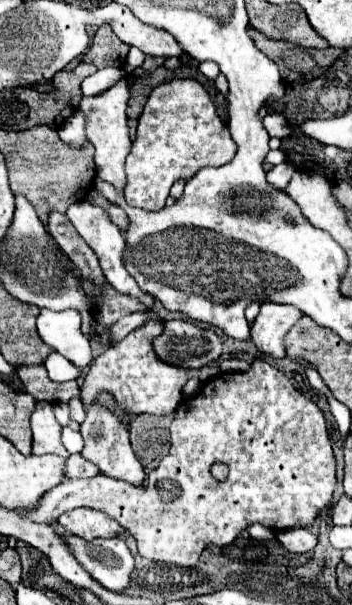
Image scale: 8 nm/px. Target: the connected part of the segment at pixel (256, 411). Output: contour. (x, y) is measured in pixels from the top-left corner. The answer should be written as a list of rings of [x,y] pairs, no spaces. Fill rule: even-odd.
[[[256,359],[246,373],[222,373],[220,377],[206,381],[196,395],[182,399],[170,425],[170,435],[170,453],[150,473],[146,485],[132,487],[130,483],[102,474],[92,479],[66,479],[62,485],[50,489],[50,493],[46,493],[34,509],[16,509],[16,513],[34,523],[50,525],[62,513],[76,507],[100,509],[116,519],[130,535],[134,535],[138,555],[144,559],[192,567],[198,563],[200,553],[208,545],[230,545],[254,523],[276,531],[310,527],[320,511],[332,503],[336,463],[324,415],[316,403],[294,389],[282,371],[264,359]],[[218,461],[230,469],[224,481],[214,479],[210,473],[210,467]]]

